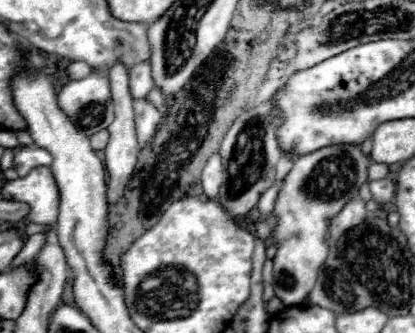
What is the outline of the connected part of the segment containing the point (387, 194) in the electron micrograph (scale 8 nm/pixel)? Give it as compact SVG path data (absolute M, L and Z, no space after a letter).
M390 178L384 180L376 180L376 182L368 182L370 184L370 192L372 192L372 200L378 204L388 204L394 198L394 182Z

